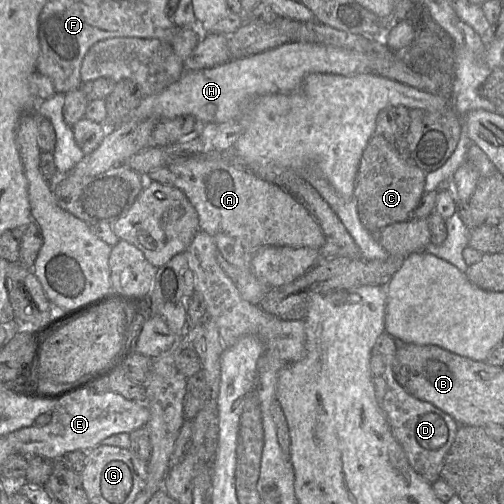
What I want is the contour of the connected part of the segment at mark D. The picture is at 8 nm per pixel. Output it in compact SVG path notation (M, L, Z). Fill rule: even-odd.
M384 331L372 349L370 370L376 399L410 466L420 477L432 484L440 478L444 458L456 438L460 425L447 413L429 402L414 397L398 384L393 372L397 347L396 339Z

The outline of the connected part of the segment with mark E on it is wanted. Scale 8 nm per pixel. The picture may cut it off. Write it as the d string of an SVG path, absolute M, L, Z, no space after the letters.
M83 389L56 401L51 410L51 420L44 426L31 425L6 435L14 452L24 456L40 455L58 460L65 453L76 450L91 450L114 434L130 433L146 425L150 411L145 402L128 400L120 394L108 391L97 393Z

